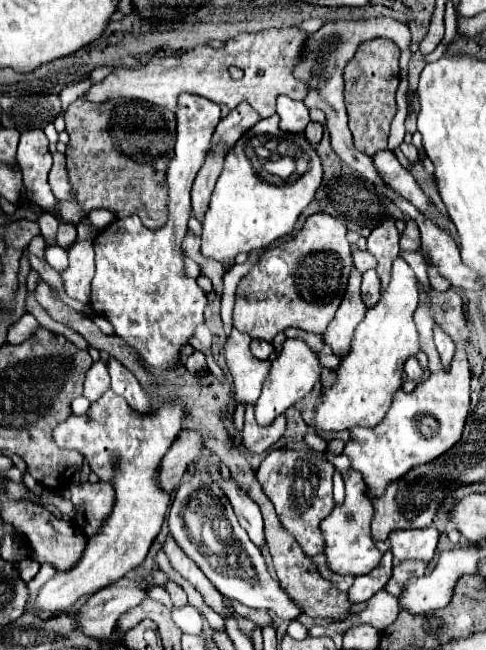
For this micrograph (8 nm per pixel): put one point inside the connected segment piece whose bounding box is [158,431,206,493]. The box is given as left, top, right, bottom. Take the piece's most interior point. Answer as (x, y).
(188, 447)

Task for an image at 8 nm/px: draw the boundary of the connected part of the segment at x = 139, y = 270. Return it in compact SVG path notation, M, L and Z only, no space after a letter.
M182 93L178 97L176 119L176 155L166 179L170 187L168 223L158 231L150 231L136 215L130 215L116 219L94 237L96 275L92 279L90 305L94 313L114 325L118 337L142 355L144 367L152 375L164 375L180 363L178 349L188 343L194 329L204 321L206 307L206 295L196 285L196 279L184 275L182 239L188 229L188 217L192 215L192 183L210 149L210 139L220 121L220 105L198 95Z

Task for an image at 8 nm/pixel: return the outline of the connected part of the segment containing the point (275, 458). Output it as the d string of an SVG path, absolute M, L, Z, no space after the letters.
M294 449L272 451L256 471L256 479L262 485L266 497L272 501L282 527L294 535L306 555L322 553L322 533L318 525L322 517L330 515L330 509L334 507L332 473L334 465L324 457L314 455L312 451Z

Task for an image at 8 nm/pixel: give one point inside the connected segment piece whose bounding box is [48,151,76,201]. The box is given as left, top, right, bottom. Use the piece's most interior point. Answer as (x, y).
(58, 177)

